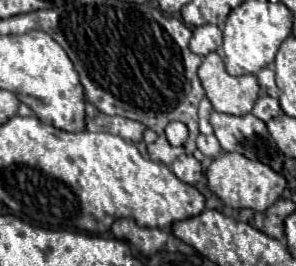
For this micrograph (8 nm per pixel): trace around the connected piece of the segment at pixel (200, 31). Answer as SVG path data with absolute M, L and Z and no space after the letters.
M202 24L194 28L192 40L190 40L190 50L194 54L206 56L222 46L222 30L214 24Z

